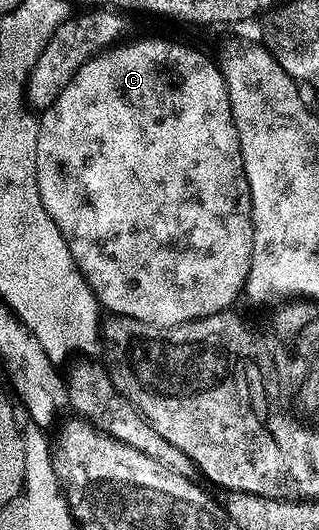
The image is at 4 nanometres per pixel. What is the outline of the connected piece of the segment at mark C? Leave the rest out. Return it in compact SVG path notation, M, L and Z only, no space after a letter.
M147 37L128 45L115 43L90 57L73 75L73 79L48 109L38 118L37 155L35 156L35 186L39 201L49 219L64 237L72 255L72 263L108 314L137 319L150 325L180 325L214 313L225 313L244 292L251 266L253 226L251 225L251 196L245 179L245 167L239 150L237 127L233 123L227 88L219 66L199 49L166 41L163 37Z

